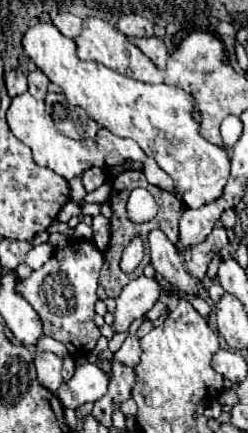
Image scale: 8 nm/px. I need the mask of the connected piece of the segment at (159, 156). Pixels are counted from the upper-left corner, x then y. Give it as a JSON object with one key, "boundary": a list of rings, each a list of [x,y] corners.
{"boundary":[[[35,24],[31,26],[23,40],[21,40],[23,52],[29,56],[29,60],[57,86],[63,88],[67,102],[81,106],[99,126],[107,128],[109,132],[135,140],[145,154],[153,156],[157,164],[175,180],[175,188],[181,192],[183,202],[189,208],[199,208],[205,202],[211,202],[213,198],[219,198],[223,194],[223,188],[229,180],[229,156],[225,148],[219,148],[215,144],[209,144],[199,134],[199,110],[195,104],[195,98],[187,94],[185,90],[177,86],[167,84],[145,84],[139,80],[131,80],[99,62],[83,62],[79,60],[75,52],[75,42],[71,38],[65,38],[53,24]]]}

